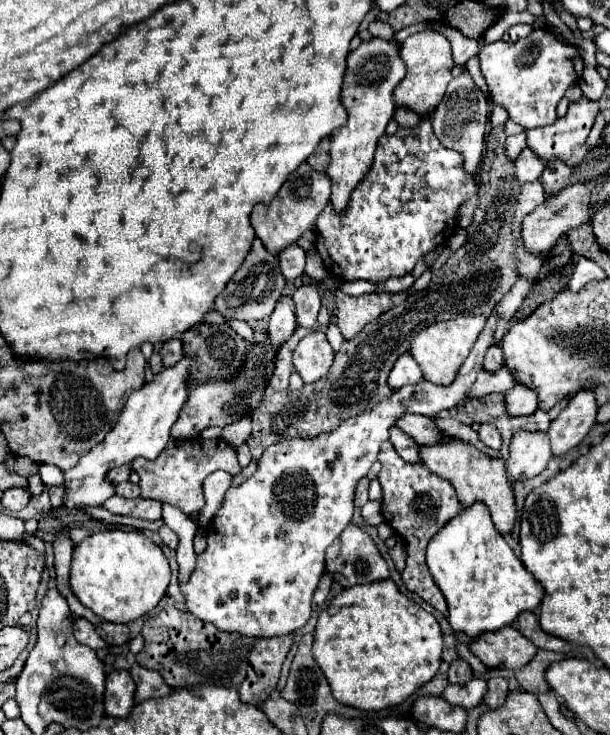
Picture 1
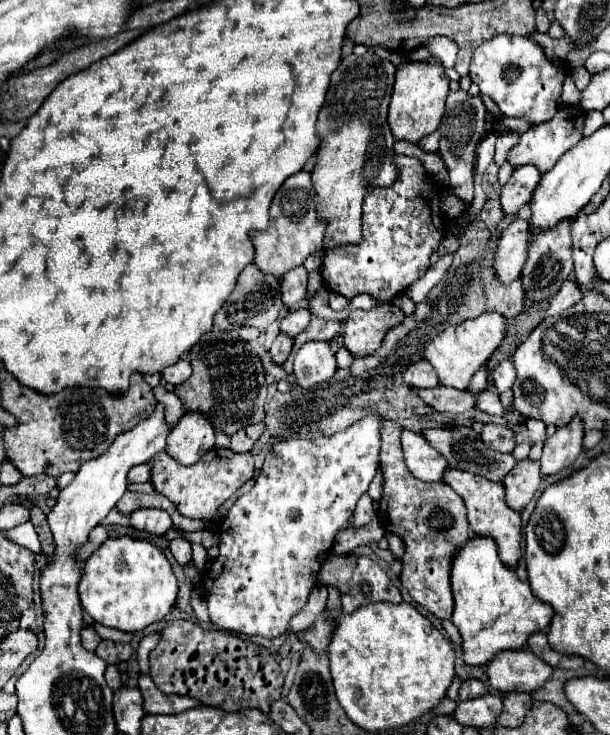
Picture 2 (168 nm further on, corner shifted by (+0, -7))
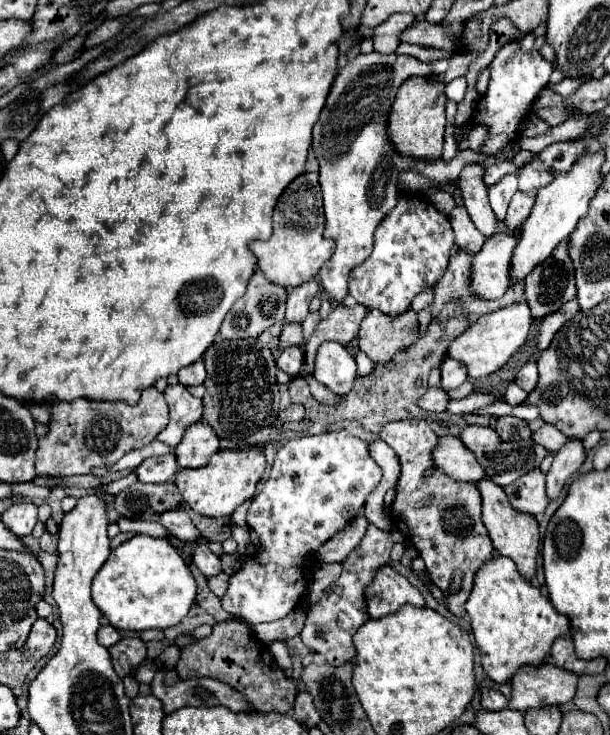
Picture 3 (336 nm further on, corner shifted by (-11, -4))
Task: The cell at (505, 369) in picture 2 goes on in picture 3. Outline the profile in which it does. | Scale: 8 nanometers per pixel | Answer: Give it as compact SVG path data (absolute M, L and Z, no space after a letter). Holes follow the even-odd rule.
M533 361L525 363L525 365L519 369L519 373L517 373L517 377L515 377L515 383L517 383L523 391L527 391L527 393L535 389L535 383L537 383L537 367L535 367Z

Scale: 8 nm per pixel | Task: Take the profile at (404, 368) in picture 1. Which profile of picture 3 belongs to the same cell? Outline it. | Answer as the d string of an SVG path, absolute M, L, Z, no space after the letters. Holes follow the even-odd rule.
M445 357L443 363L441 363L441 387L447 389L447 391L457 389L465 381L467 381L465 367L459 361Z

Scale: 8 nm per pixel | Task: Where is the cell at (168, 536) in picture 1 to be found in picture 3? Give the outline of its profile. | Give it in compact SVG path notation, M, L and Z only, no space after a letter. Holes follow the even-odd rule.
M205 543L197 545L193 551L193 563L199 567L199 571L205 577L213 577L217 573L221 573L221 561L217 555L213 555Z

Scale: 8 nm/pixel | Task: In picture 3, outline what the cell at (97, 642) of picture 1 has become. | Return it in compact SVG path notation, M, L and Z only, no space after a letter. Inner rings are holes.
M133 535L111 551L109 559L93 579L93 603L113 625L101 627L97 631L97 641L103 647L111 647L121 639L117 629L143 631L177 625L191 609L195 591L197 585L187 563L167 539Z

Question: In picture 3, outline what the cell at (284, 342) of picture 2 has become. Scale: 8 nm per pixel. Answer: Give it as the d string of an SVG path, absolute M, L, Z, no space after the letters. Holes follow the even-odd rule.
M299 345L283 349L281 355L277 357L277 365L291 377L297 377L301 371L301 365L303 365L303 349Z

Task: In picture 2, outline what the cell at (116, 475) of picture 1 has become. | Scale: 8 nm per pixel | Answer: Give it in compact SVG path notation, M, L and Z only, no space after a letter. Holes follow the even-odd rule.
M138 464L130 470L128 482L150 482L150 466L148 464Z

